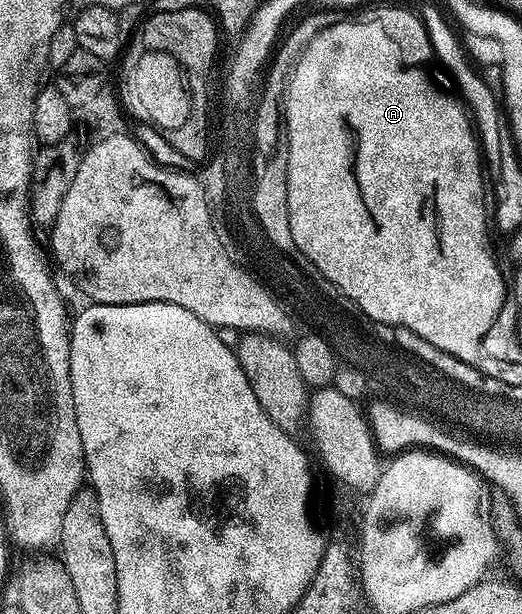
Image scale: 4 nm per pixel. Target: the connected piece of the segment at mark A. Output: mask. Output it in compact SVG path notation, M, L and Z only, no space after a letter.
M338 21L332 25L334 33L320 35L320 39L316 39L296 60L286 83L288 91L286 87L286 94L282 99L284 121L288 129L286 162L289 227L294 245L317 267L323 277L333 283L345 300L349 299L362 314L369 315L367 318L371 322L405 327L418 337L430 341L430 345L434 345L439 351L450 353L455 359L469 361L478 357L480 348L484 346L486 329L494 325L506 298L504 275L488 244L490 211L489 208L484 208L486 175L482 170L482 148L473 120L463 102L452 103L452 99L444 99L440 91L432 91L424 75L416 75L416 71L400 71L400 59L395 56L395 41L385 41L384 33L378 33L376 27L370 25L368 35L368 25L363 27L362 24L354 24L352 35L340 35Z

